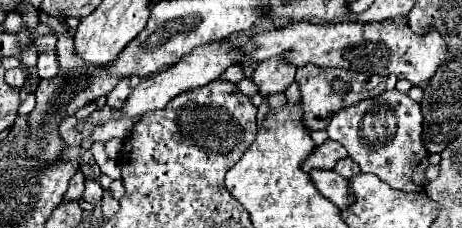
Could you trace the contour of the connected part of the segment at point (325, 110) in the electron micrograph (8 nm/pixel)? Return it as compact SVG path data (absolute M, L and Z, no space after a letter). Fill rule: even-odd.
M303 65L297 69L295 83L301 91L301 107L303 107L303 123L309 129L325 129L331 121L331 115L337 113L343 105L353 105L363 99L377 97L379 93L395 89L397 79L393 75L381 77L375 73L351 73L347 69L319 69L317 65Z

